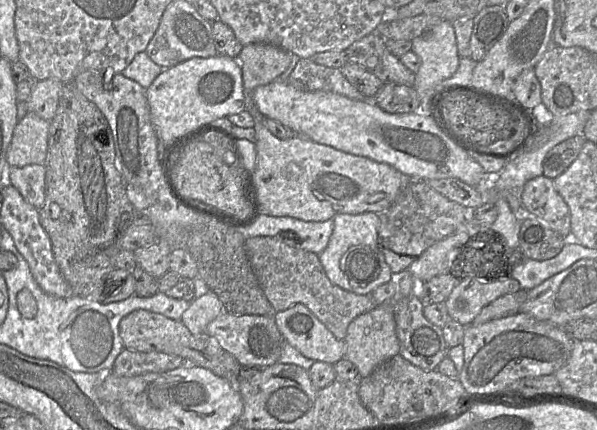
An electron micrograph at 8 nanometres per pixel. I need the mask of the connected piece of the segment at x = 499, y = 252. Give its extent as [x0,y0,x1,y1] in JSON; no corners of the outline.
[450,228,511,280]

